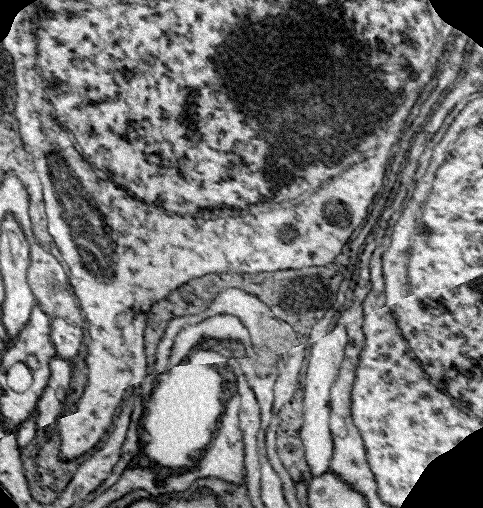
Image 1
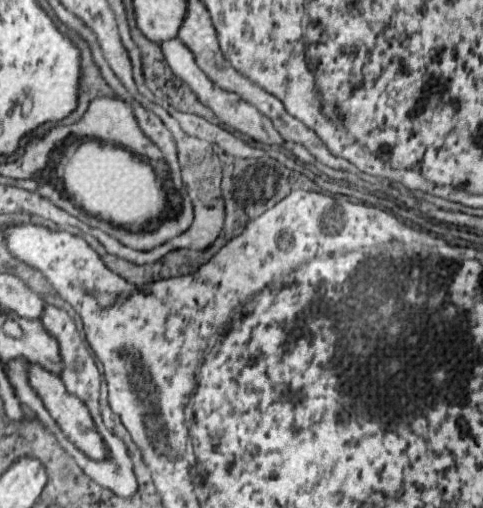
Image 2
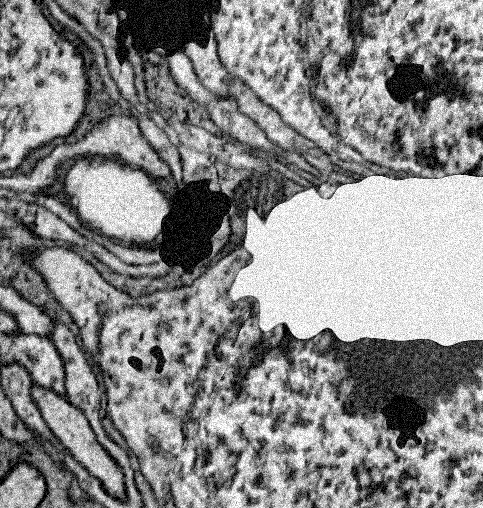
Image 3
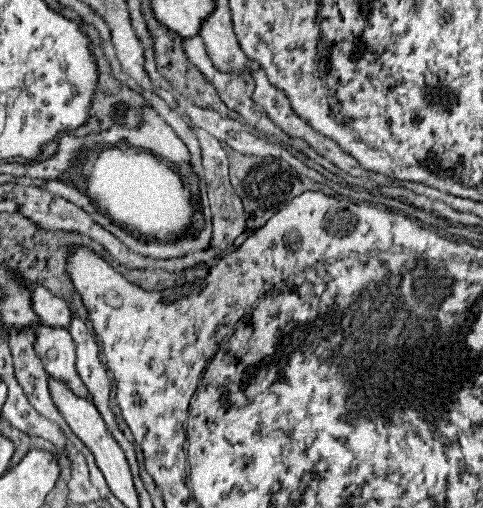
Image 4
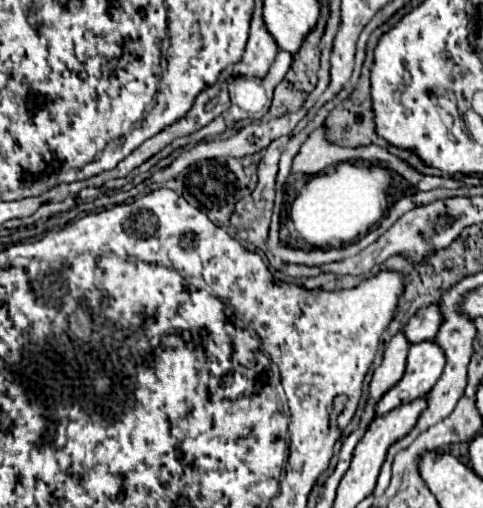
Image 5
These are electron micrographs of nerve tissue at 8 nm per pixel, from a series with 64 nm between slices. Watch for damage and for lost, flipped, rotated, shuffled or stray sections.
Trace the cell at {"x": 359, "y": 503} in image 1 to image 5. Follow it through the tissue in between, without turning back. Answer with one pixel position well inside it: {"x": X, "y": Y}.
{"x": 290, "y": 8}

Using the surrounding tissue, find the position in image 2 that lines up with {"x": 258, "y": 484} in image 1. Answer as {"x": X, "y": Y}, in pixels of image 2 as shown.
{"x": 104, "y": 72}

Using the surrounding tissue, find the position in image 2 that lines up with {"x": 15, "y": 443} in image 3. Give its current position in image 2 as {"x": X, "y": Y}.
{"x": 20, "y": 433}

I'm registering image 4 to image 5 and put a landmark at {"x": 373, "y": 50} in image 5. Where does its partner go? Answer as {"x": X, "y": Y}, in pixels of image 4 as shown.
{"x": 101, "y": 41}

